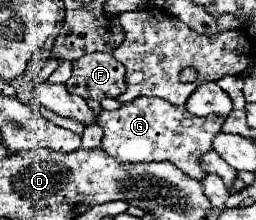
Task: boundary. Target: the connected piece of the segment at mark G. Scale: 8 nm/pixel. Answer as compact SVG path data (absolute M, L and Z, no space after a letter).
M140 97L126 103L118 111L102 111L98 123L104 129L102 149L122 163L150 163L150 161L170 161L180 167L190 177L202 179L204 173L198 165L198 157L212 149L212 137L222 127L222 117L188 117L186 107L176 107L160 97Z

